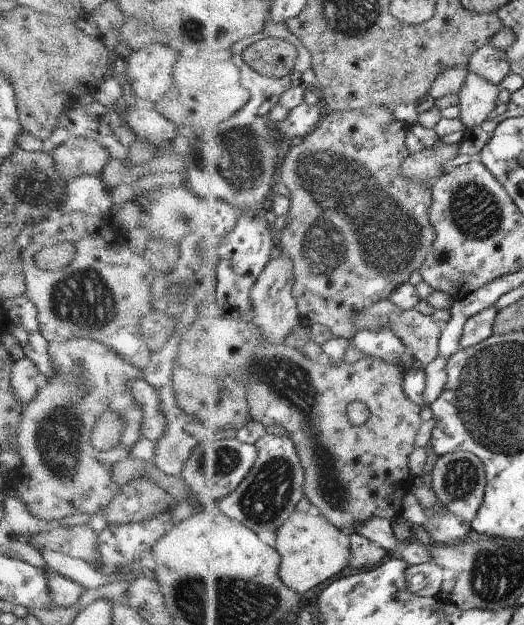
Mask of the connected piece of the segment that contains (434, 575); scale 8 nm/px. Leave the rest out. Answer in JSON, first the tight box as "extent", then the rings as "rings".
{"extent":[408,562,447,598],"rings":[[[433,562],[413,565],[408,571],[408,586],[417,595],[435,598],[443,589],[443,581],[447,576],[446,569]]]}

